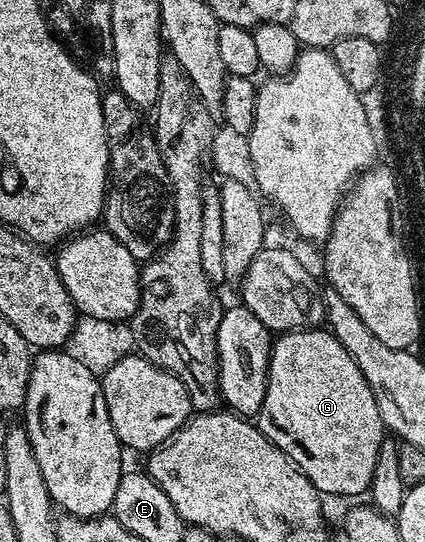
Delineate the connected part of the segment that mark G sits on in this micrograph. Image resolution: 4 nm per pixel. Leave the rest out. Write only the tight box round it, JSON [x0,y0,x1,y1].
[256,328,384,497]

